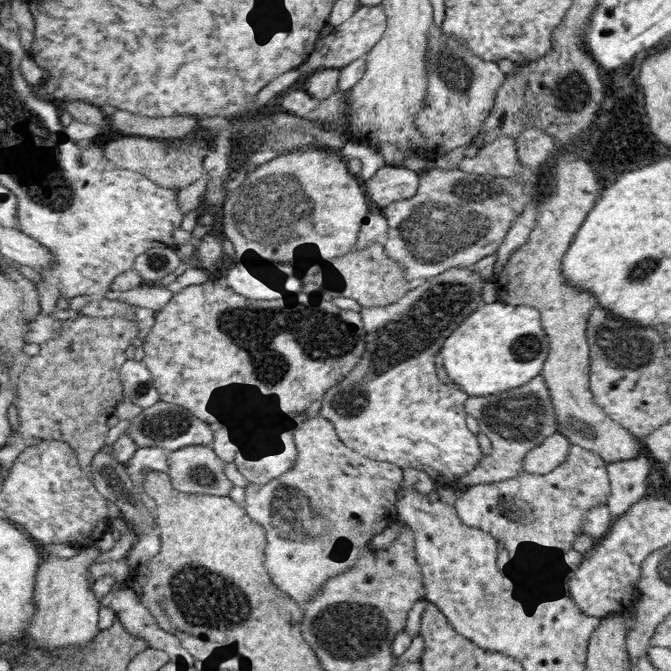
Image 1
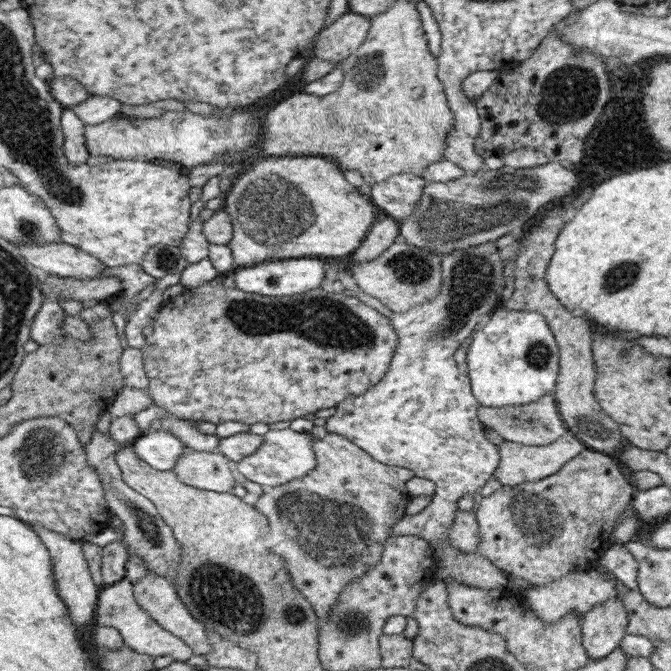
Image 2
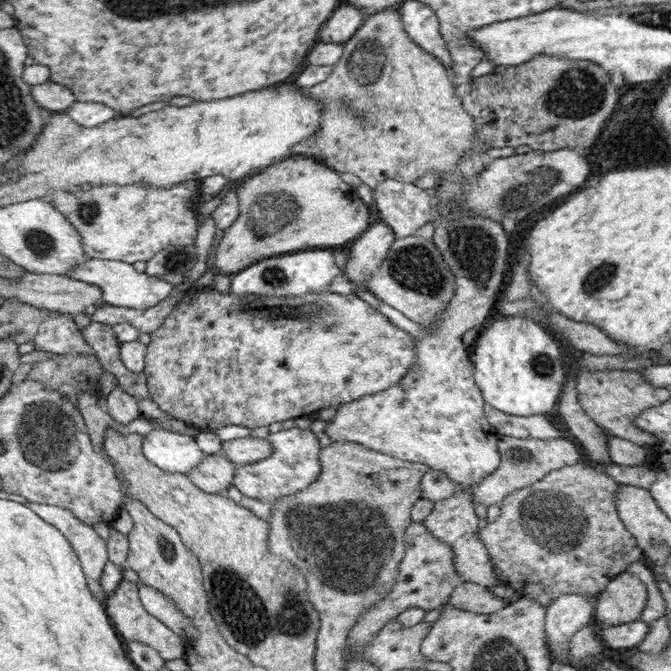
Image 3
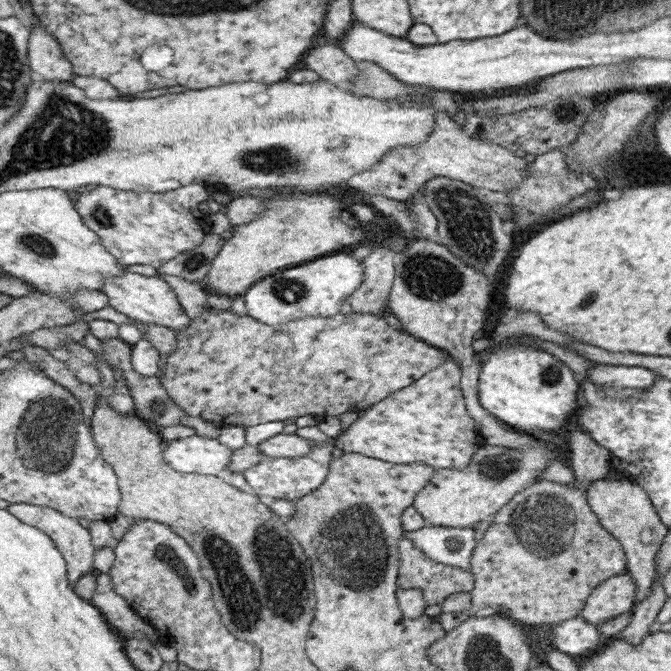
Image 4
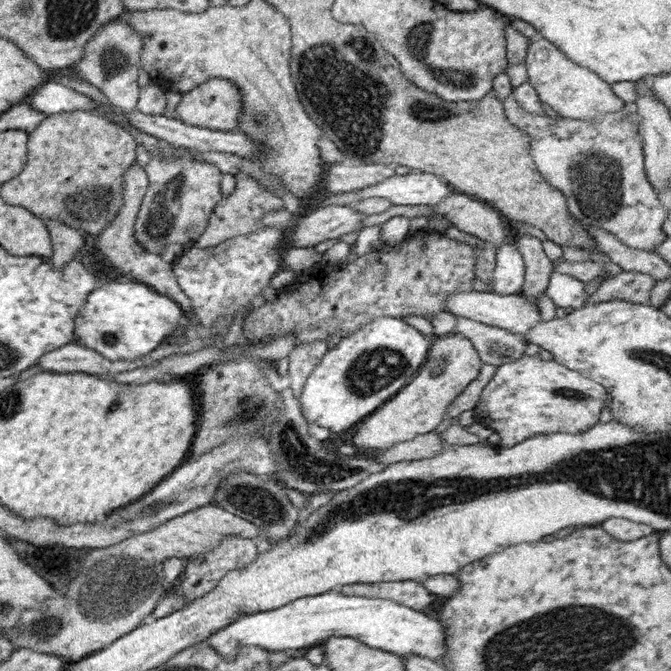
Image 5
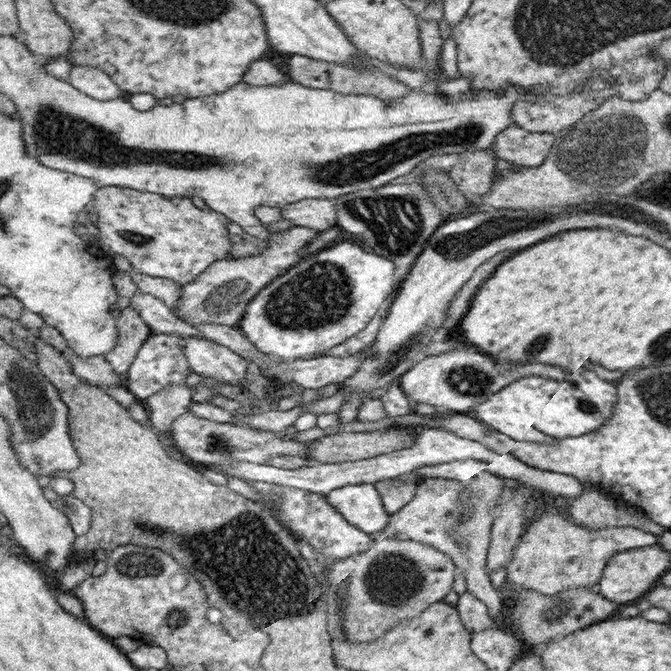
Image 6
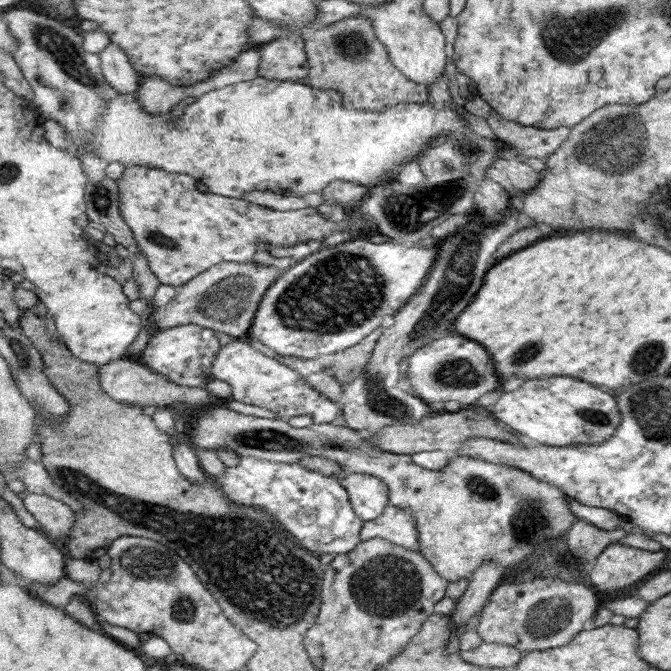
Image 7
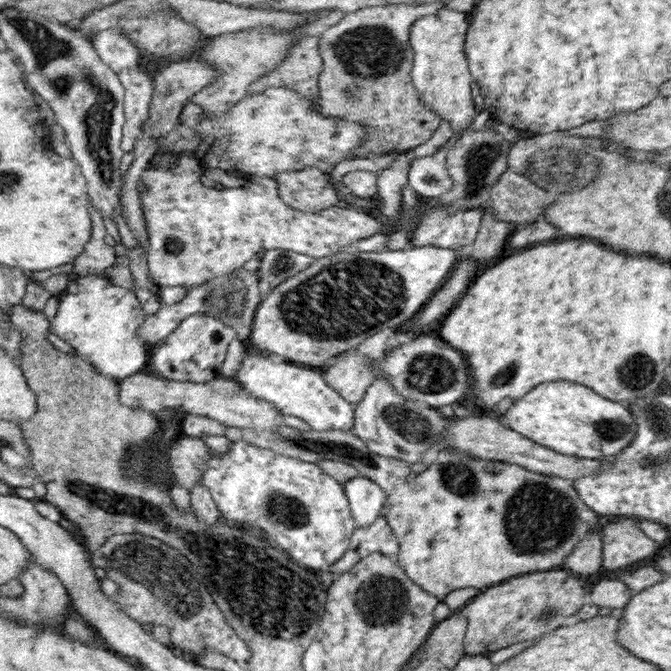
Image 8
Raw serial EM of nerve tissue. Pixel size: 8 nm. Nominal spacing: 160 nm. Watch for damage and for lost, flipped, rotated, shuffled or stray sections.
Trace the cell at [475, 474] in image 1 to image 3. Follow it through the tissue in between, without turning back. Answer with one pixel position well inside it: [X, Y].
[536, 427]

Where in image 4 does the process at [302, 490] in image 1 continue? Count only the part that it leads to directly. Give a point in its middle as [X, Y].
[352, 528]

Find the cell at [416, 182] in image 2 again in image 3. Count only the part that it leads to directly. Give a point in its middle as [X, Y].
[439, 417]

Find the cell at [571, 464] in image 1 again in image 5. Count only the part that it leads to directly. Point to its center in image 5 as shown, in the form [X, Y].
[75, 160]

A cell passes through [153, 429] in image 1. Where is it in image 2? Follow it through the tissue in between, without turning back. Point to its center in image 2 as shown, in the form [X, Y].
[187, 430]

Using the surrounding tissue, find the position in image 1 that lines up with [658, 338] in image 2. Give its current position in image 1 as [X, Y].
[656, 340]

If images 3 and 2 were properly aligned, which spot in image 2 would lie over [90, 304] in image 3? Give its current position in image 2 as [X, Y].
[90, 306]

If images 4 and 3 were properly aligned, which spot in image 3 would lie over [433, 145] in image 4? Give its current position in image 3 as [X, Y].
[429, 134]

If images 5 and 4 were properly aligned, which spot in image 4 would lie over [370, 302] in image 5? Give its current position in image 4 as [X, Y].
[294, 360]

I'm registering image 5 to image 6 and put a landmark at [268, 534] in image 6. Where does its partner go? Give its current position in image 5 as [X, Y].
[348, 136]

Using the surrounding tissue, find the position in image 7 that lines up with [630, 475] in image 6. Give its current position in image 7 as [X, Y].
[621, 482]

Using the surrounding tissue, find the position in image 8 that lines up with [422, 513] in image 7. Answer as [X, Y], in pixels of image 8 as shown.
[416, 523]

